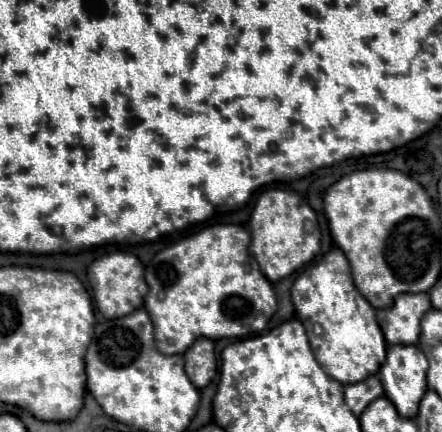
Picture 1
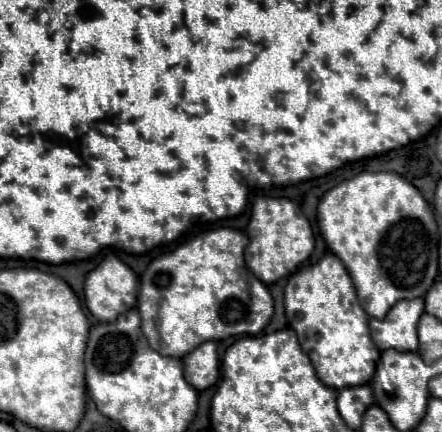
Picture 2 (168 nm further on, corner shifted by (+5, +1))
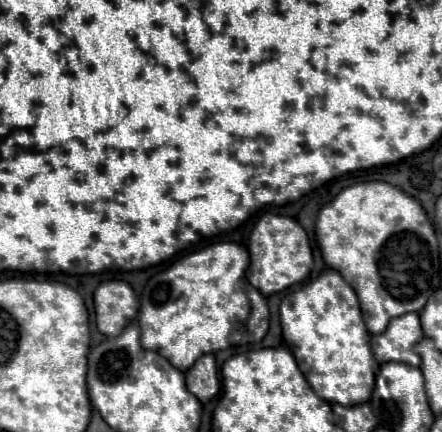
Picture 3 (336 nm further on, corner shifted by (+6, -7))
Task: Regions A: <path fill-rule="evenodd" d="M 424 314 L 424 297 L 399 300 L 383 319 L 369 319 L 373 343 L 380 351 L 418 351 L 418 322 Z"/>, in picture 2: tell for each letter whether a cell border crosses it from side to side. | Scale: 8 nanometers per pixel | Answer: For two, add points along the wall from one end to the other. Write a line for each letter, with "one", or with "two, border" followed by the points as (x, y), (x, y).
A: one

